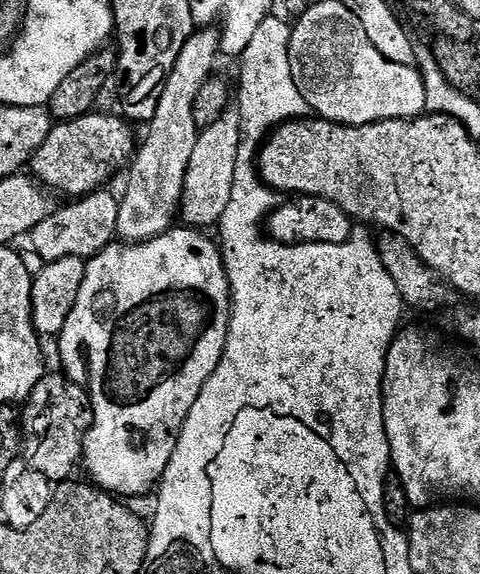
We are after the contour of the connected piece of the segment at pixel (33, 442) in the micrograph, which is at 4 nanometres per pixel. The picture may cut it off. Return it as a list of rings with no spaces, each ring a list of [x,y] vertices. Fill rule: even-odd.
[[[44,373],[21,410],[22,457],[53,484],[68,481],[74,475],[71,473],[74,472],[75,465],[78,467],[83,457],[81,430],[75,427],[71,410],[67,407],[71,402],[70,396],[67,395],[69,382],[62,373],[59,374]]]

